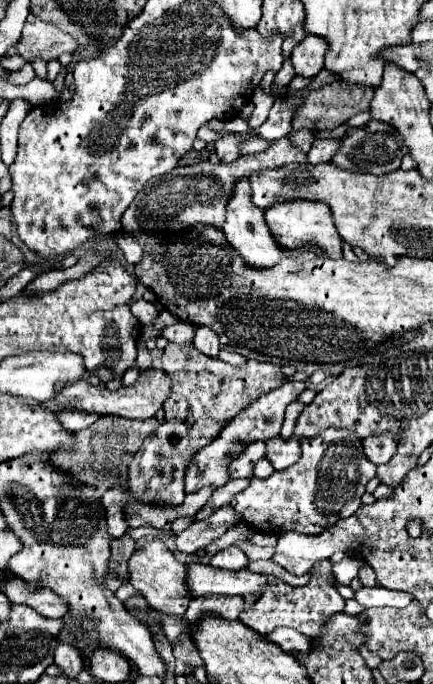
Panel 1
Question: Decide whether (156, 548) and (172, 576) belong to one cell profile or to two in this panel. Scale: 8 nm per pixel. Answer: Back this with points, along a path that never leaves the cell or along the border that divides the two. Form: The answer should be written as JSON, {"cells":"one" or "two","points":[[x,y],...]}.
{"cells":"one","points":[[166,560]]}

